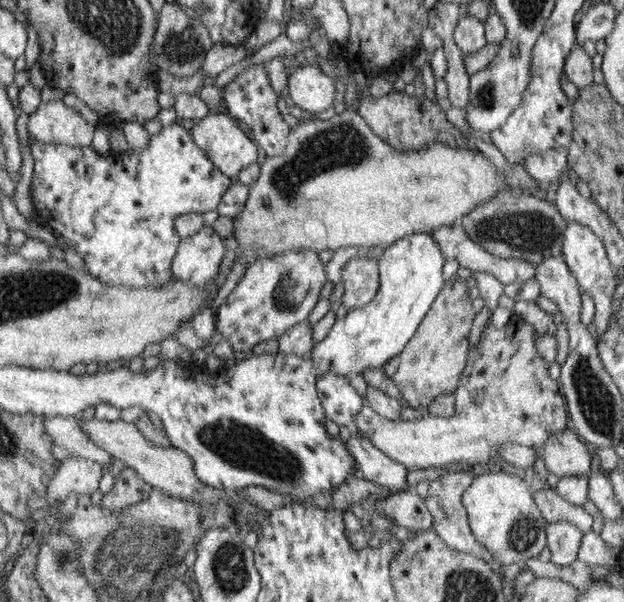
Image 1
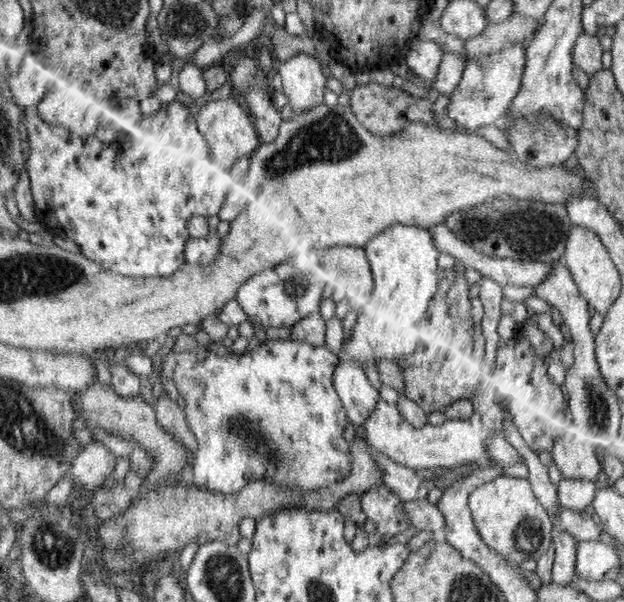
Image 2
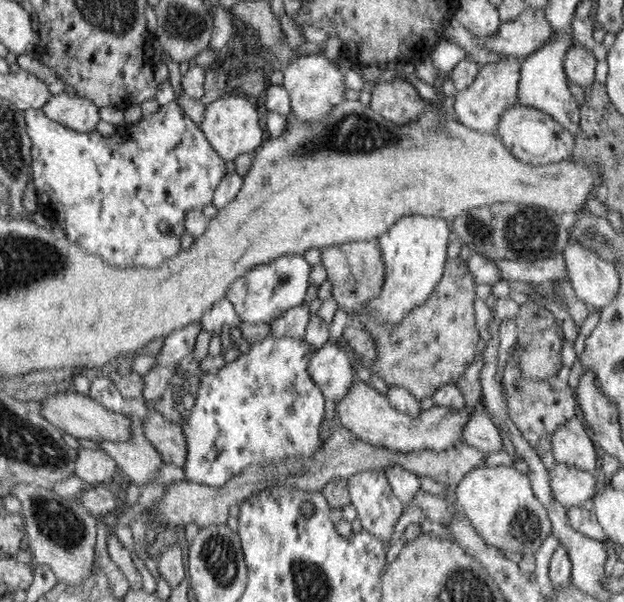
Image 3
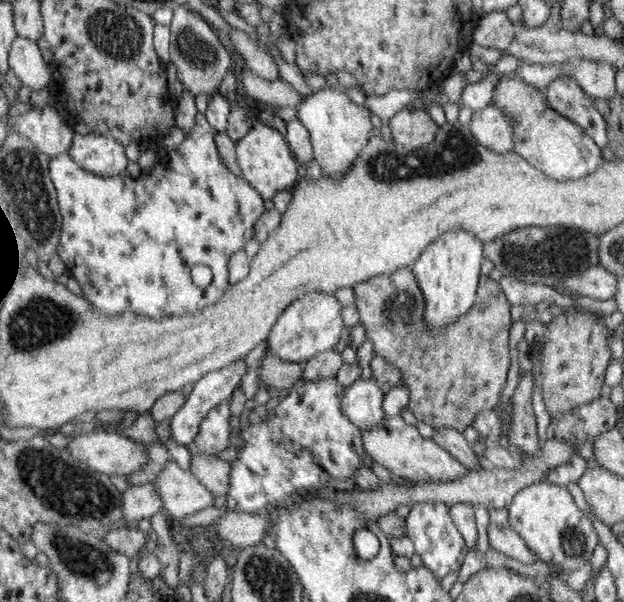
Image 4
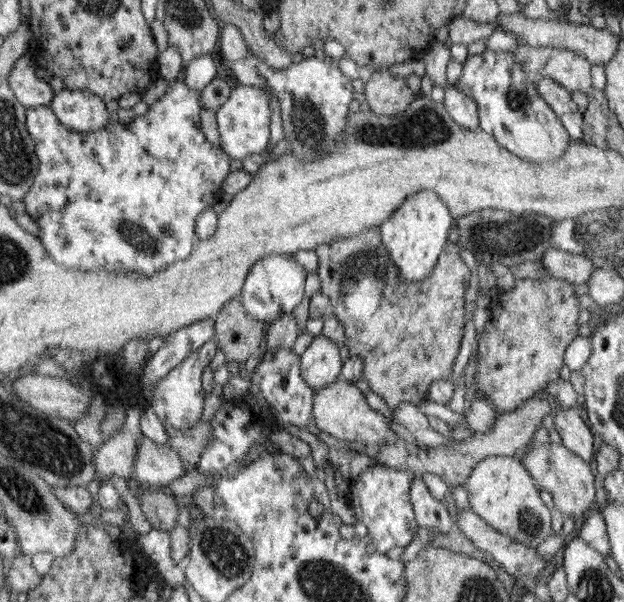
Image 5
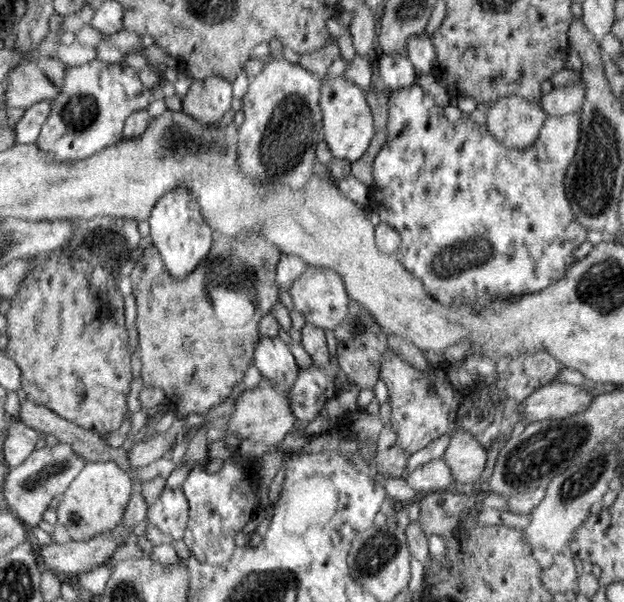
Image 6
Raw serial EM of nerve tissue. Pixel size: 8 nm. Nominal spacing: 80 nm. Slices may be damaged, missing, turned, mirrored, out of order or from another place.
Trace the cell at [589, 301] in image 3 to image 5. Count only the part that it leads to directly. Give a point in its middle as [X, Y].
[605, 287]

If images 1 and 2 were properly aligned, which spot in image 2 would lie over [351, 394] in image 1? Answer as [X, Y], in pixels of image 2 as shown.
[373, 395]

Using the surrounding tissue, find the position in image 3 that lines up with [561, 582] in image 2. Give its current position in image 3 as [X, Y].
[558, 577]

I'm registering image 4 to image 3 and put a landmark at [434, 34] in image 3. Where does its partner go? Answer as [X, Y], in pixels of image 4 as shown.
[448, 60]

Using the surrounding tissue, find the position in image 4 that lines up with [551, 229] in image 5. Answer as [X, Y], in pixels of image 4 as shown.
[584, 245]

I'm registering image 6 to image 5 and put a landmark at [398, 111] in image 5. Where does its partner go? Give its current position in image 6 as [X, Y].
[197, 121]

